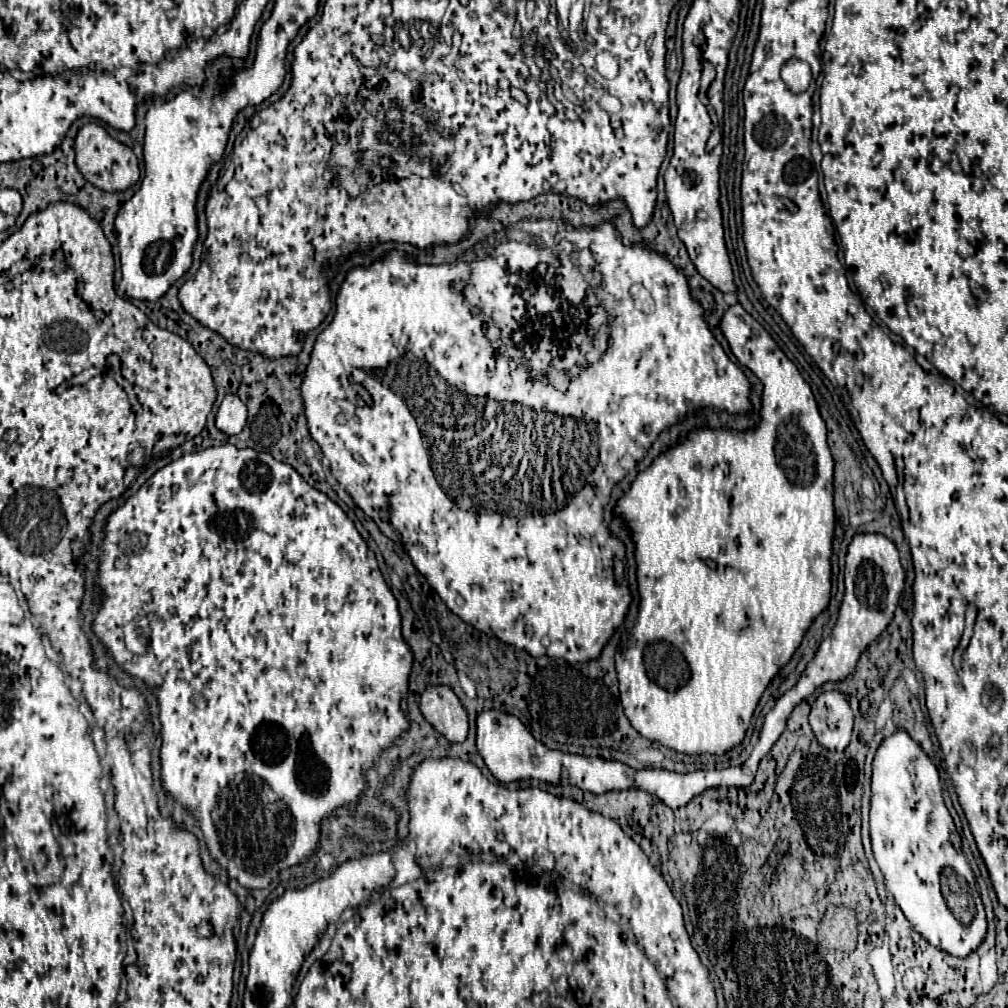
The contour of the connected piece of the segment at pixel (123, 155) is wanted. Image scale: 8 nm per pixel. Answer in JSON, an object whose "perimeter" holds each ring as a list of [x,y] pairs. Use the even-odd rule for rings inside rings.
{"perimeter":[[[89,122],[79,128],[75,138],[75,164],[79,172],[97,188],[113,188],[115,191],[124,191],[139,180],[139,164],[131,148],[121,144],[119,140],[111,138],[105,128],[95,122]]]}

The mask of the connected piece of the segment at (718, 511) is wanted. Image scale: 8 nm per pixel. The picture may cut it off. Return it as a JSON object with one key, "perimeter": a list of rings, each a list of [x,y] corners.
{"perimeter":[[[739,304],[731,306],[725,316],[721,318],[721,332],[725,334],[727,342],[729,342],[729,348],[731,352],[735,354],[735,358],[747,366],[763,384],[763,394],[761,394],[761,410],[759,410],[759,424],[757,428],[753,430],[729,430],[729,428],[701,428],[701,430],[691,430],[683,440],[679,440],[673,448],[661,452],[653,464],[645,470],[645,472],[639,472],[637,478],[633,480],[631,488],[621,496],[621,500],[617,502],[613,514],[617,518],[621,518],[625,522],[625,528],[631,532],[631,540],[635,544],[635,562],[637,562],[637,586],[639,586],[639,612],[637,612],[637,618],[635,618],[635,624],[633,624],[633,646],[625,648],[621,654],[618,654],[618,650],[615,653],[615,670],[617,670],[617,678],[619,681],[619,692],[620,702],[625,708],[625,716],[629,718],[631,726],[641,734],[645,736],[647,740],[653,740],[653,742],[659,742],[671,750],[677,750],[677,752],[685,752],[685,754],[723,754],[727,750],[731,750],[733,746],[737,746],[743,736],[745,736],[745,730],[749,728],[749,722],[751,722],[751,716],[753,716],[753,710],[763,694],[763,690],[767,688],[767,684],[771,682],[771,678],[779,672],[781,666],[785,666],[789,662],[789,658],[793,656],[793,652],[797,650],[797,646],[801,644],[807,628],[811,626],[811,622],[815,620],[817,614],[821,614],[825,610],[825,606],[829,604],[829,594],[831,594],[831,540],[833,540],[833,528],[835,528],[835,512],[833,512],[833,458],[831,458],[831,452],[829,452],[829,446],[827,446],[827,428],[825,428],[825,422],[823,418],[819,416],[819,410],[817,410],[817,402],[813,398],[813,392],[809,388],[809,384],[803,380],[803,376],[799,374],[797,366],[783,354],[783,350],[775,344],[775,340],[769,336],[769,332],[751,316],[747,314]]]}

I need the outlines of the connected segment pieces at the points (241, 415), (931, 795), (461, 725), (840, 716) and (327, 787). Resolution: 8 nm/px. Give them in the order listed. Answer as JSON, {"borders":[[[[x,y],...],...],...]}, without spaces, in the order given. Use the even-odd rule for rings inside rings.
{"borders":[[[[227,394],[217,410],[217,428],[225,434],[239,434],[247,422],[247,408],[235,394]]],[[[895,730],[887,736],[873,758],[871,844],[875,860],[885,876],[887,890],[895,896],[897,906],[923,938],[961,958],[971,954],[983,942],[987,930],[983,904],[977,894],[974,874],[961,852],[961,838],[949,810],[945,808],[937,766],[907,734],[907,730]],[[945,866],[951,866],[955,872],[965,876],[975,892],[977,914],[969,926],[963,926],[961,920],[953,916],[941,896],[939,872]]],[[[425,688],[425,692],[419,696],[419,710],[425,720],[449,742],[463,742],[467,738],[467,714],[451,688]]],[[[839,690],[823,692],[821,696],[817,696],[811,706],[809,724],[815,738],[827,750],[845,750],[853,732],[853,712],[849,708],[847,696]]],[[[225,444],[225,446],[219,446],[219,448],[207,448],[207,450],[201,450],[201,452],[191,452],[191,454],[183,454],[179,460],[167,464],[165,468],[157,470],[151,478],[151,484],[149,488],[141,488],[133,498],[129,498],[119,510],[115,510],[109,520],[107,520],[107,532],[105,532],[105,542],[101,546],[101,556],[99,556],[99,574],[97,574],[97,584],[101,586],[103,590],[103,606],[101,610],[97,612],[97,618],[95,618],[95,624],[93,624],[93,630],[95,634],[103,640],[103,644],[111,650],[115,662],[129,674],[145,680],[145,684],[151,688],[151,692],[159,698],[159,720],[161,720],[161,734],[163,734],[163,746],[161,746],[161,782],[163,782],[163,788],[175,796],[177,802],[181,802],[185,808],[191,808],[195,812],[195,816],[199,818],[201,822],[201,830],[205,834],[205,840],[207,840],[207,846],[209,846],[209,852],[211,856],[223,866],[227,868],[229,876],[235,878],[241,886],[245,888],[265,888],[269,886],[269,882],[283,870],[283,868],[289,868],[289,866],[295,866],[299,862],[303,862],[305,858],[309,858],[315,848],[317,848],[317,842],[319,842],[319,822],[331,814],[331,810],[339,804],[347,804],[347,802],[357,802],[359,796],[363,794],[363,788],[365,788],[365,782],[363,782],[363,772],[365,768],[369,768],[377,754],[391,746],[393,740],[403,734],[409,726],[403,710],[401,710],[401,700],[405,698],[407,694],[407,678],[409,678],[409,672],[411,672],[411,662],[413,662],[413,656],[411,656],[411,650],[409,646],[405,644],[403,636],[401,636],[401,616],[399,616],[399,610],[397,610],[397,600],[393,598],[391,590],[387,588],[379,568],[377,568],[377,560],[375,560],[375,554],[373,550],[369,550],[369,546],[365,544],[365,540],[361,538],[361,534],[357,532],[357,528],[353,526],[353,522],[347,518],[347,514],[333,502],[327,498],[327,494],[311,488],[297,472],[293,466],[285,464],[285,462],[277,462],[271,454],[267,452],[255,452],[251,448],[245,448],[245,450],[239,450],[231,444]],[[209,458],[213,458],[217,462],[219,458],[219,466],[215,464],[215,468],[211,466],[211,472],[209,472]],[[145,616],[151,616],[151,642],[149,642],[149,654],[131,654],[127,648],[125,648],[125,642],[123,642],[123,632],[121,632],[121,626],[125,626],[125,622],[133,622],[133,620],[139,620],[139,618],[145,618]]]]}

